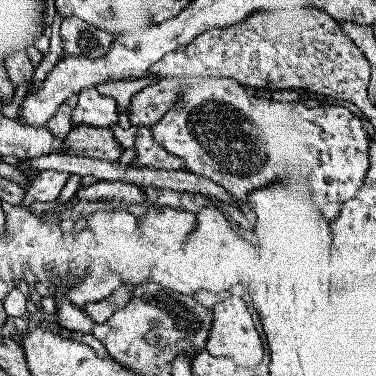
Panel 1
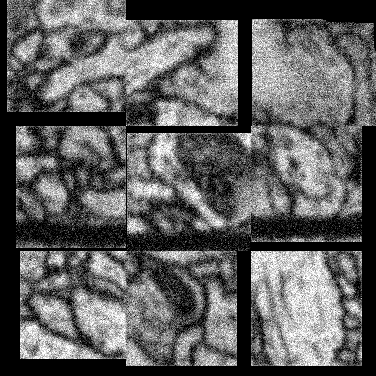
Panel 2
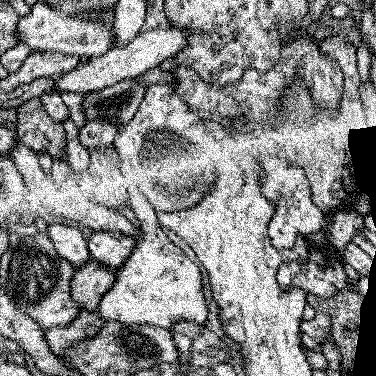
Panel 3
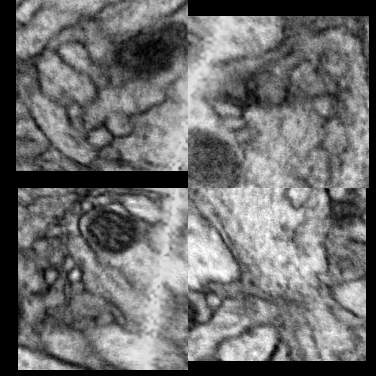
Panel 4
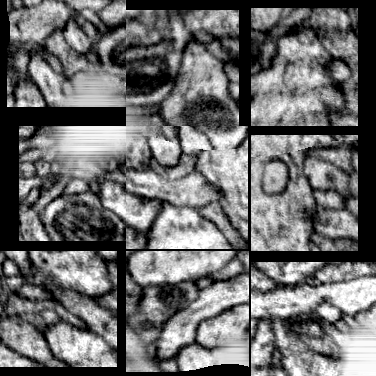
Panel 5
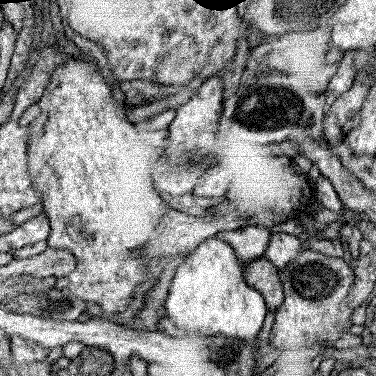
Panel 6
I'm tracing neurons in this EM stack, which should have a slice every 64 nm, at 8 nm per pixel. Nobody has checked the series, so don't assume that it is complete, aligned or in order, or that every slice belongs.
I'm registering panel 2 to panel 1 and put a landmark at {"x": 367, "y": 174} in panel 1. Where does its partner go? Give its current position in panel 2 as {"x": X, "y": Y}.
{"x": 342, "y": 204}

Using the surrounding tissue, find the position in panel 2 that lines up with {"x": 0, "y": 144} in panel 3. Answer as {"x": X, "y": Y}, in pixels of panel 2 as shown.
{"x": 33, "y": 146}

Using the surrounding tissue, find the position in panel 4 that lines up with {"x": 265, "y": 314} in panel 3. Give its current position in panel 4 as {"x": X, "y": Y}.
{"x": 287, "y": 275}

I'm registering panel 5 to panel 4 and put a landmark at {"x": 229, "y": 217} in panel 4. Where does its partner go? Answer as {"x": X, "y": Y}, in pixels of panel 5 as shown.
{"x": 223, "y": 204}

